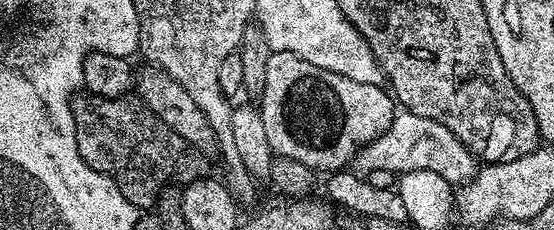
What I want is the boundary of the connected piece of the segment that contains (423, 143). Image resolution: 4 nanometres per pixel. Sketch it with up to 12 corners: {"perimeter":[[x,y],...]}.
{"perimeter":[[402,109],[356,167],[428,169],[461,185],[476,157],[456,133]]}

